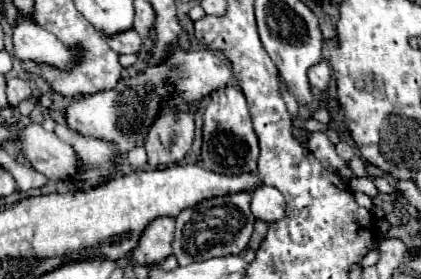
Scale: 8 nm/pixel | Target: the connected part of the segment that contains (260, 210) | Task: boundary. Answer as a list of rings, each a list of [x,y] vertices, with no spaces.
[[[260,184],[258,188],[252,190],[250,210],[258,220],[264,220],[268,224],[276,222],[284,216],[284,208],[286,208],[284,196],[274,186]]]

